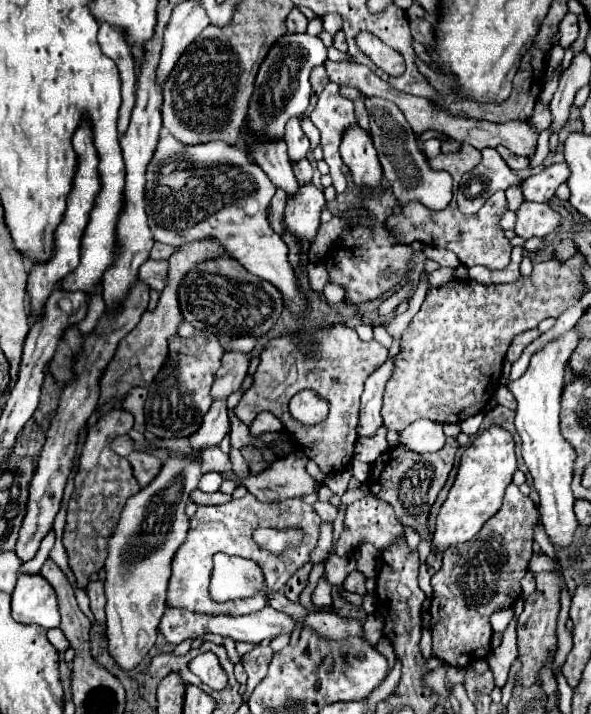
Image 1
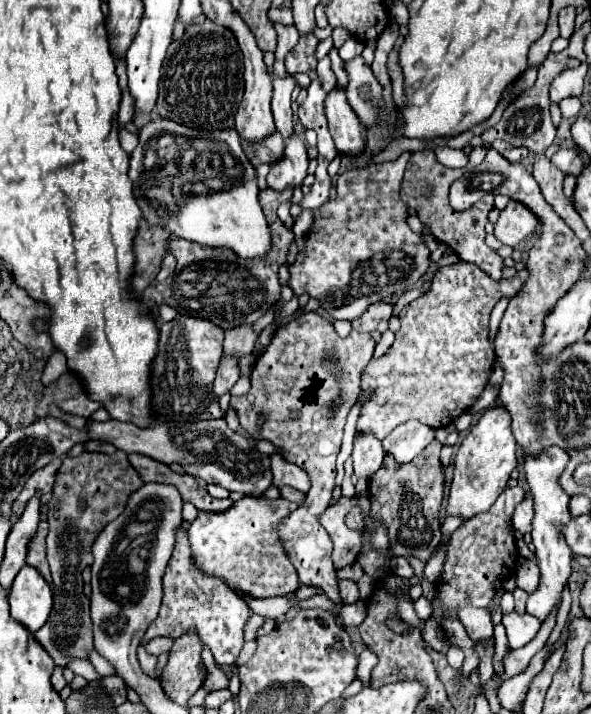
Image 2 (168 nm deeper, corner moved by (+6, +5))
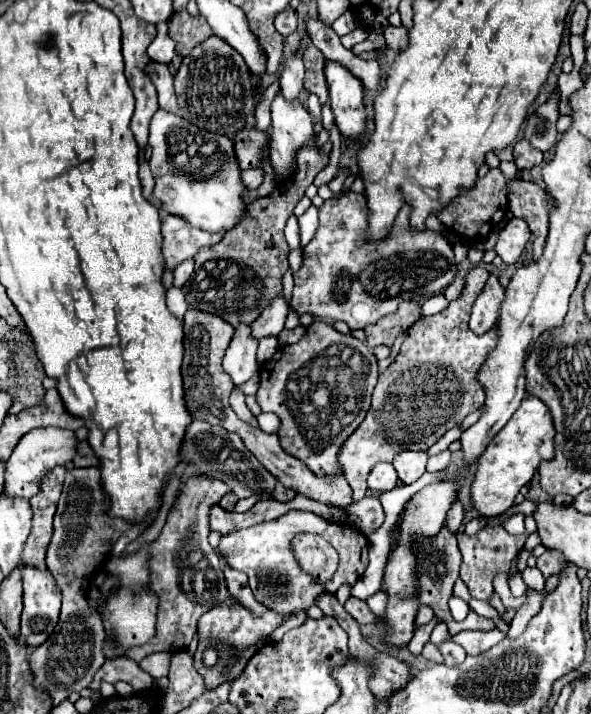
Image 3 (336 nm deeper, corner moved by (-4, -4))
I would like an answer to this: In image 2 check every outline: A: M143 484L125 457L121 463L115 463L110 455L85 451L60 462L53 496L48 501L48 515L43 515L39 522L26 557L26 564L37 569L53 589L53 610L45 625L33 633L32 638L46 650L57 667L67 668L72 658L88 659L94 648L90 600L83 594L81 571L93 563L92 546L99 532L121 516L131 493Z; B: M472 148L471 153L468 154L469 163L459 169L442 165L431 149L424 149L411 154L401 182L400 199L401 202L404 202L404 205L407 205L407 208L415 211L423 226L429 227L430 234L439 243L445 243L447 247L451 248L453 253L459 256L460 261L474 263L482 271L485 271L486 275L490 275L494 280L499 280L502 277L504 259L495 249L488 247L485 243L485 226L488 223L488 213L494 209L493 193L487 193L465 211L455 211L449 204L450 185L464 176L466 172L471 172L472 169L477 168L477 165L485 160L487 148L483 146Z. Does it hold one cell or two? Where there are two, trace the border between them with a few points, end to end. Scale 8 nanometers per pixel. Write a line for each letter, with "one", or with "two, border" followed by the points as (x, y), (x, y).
A: two, border (47, 516), (48, 532), (45, 538), (45, 548), (53, 588)
B: one

